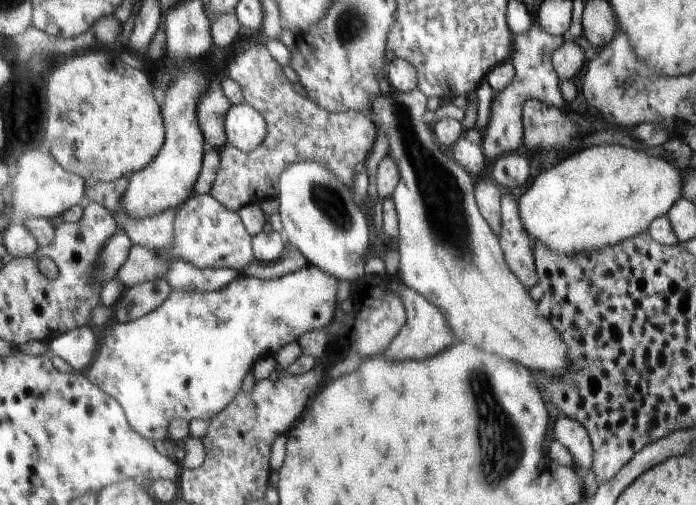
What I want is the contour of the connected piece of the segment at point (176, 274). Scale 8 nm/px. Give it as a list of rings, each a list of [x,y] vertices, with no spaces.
[[[174,259],[169,264],[165,278],[174,291],[219,291],[238,276],[234,269],[198,268],[184,259]]]

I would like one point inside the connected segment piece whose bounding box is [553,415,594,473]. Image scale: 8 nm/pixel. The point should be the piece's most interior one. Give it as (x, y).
(570, 433)

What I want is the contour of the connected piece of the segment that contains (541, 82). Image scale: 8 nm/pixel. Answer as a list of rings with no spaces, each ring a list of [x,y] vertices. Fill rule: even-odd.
[[[535,17],[528,32],[514,35],[514,50],[512,50],[510,60],[515,68],[515,73],[511,83],[503,91],[494,94],[490,107],[490,117],[484,131],[483,141],[480,144],[485,156],[490,160],[520,148],[520,144],[524,141],[523,106],[528,100],[534,99],[559,109],[566,105],[560,78],[554,67],[555,50],[563,45],[563,41],[563,37],[545,31]]]

